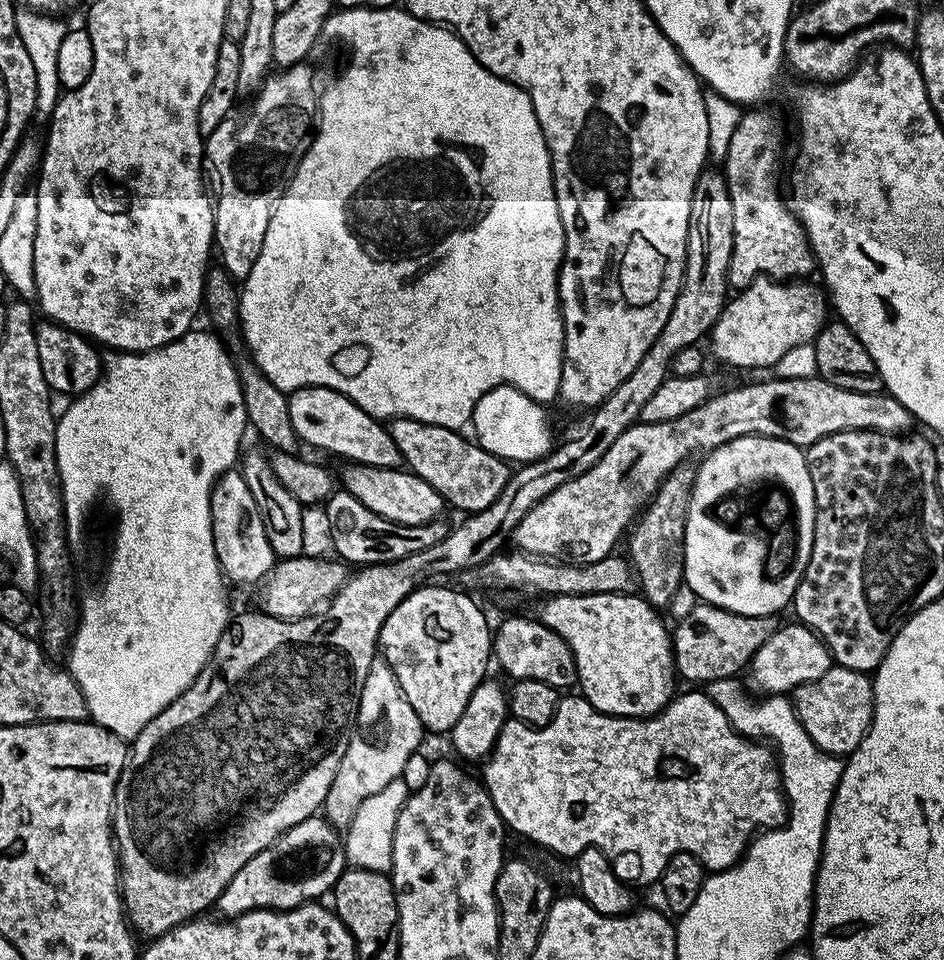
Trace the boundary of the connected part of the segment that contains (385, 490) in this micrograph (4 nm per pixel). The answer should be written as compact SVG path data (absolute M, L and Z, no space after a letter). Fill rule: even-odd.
M365 464L343 465L344 469L338 472L338 480L342 483L343 491L354 494L366 510L374 510L382 518L390 522L398 522L402 526L422 526L439 521L446 509L446 502L430 482L422 482L414 473L398 468L379 468L378 466L366 466Z

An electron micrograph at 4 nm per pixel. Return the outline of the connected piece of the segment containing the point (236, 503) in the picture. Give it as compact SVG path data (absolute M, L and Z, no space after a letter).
M238 470L220 475L212 488L210 510L214 550L220 563L220 571L231 583L233 580L236 584L259 585L271 572L278 557L270 546L270 538L266 538L266 526L262 522L258 502L254 502L254 494L250 494L250 486L246 486L246 478L242 478Z

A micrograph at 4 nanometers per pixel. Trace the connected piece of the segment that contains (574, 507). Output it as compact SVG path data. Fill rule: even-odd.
M811 376L810 378L771 378L772 380L760 380L757 384L740 384L737 388L732 388L729 392L720 392L709 395L704 403L699 404L694 410L690 410L690 414L682 414L678 418L674 418L670 422L662 422L661 424L641 424L639 422L627 428L618 438L618 442L614 442L614 446L610 446L610 450L606 450L606 454L602 454L602 458L594 466L590 466L590 470L586 470L586 474L582 474L578 478L574 478L570 482L566 482L562 486L558 486L558 490L554 490L554 494L550 494L546 498L542 498L542 502L538 502L538 506L534 506L530 510L530 514L526 514L526 518L522 518L522 522L514 531L512 531L511 539L516 540L515 547L522 552L529 552L531 556L546 556L549 560L558 560L565 564L589 564L590 562L598 562L598 558L606 558L613 555L616 543L629 531L630 525L637 519L638 513L645 507L646 498L651 498L656 493L656 487L660 485L666 478L666 474L670 474L670 470L674 470L678 465L685 463L695 452L699 454L707 454L712 452L718 446L722 446L726 442L734 442L734 438L742 438L743 436L769 436L770 438L778 438L785 440L791 444L797 444L802 449L808 449L811 444L818 442L818 438L826 438L826 434L838 434L842 430L874 430L875 432L885 432L886 434L908 434L913 431L914 418L910 414L910 410L906 410L906 406L902 406L902 402L898 402L898 398L888 395L887 391L871 392L870 394L862 394L854 390L842 390L842 386L834 386L830 382L826 382L821 376Z

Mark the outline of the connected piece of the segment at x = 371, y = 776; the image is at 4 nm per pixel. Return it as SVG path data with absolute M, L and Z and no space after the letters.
M383 658L373 660L370 670L366 670L366 682L362 682L356 726L352 729L346 754L342 754L342 762L338 762L334 782L330 782L330 790L324 799L324 819L337 830L347 829L354 814L358 814L358 806L362 806L370 794L378 794L378 790L390 786L390 782L400 777L410 754L421 751L420 743L424 736L424 723L418 714L414 714L414 706L406 702L388 661Z

